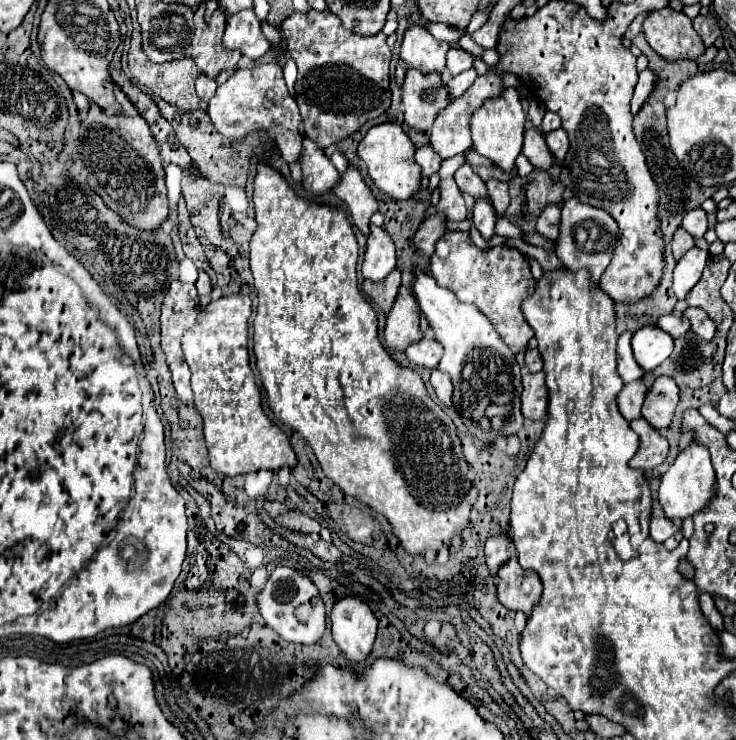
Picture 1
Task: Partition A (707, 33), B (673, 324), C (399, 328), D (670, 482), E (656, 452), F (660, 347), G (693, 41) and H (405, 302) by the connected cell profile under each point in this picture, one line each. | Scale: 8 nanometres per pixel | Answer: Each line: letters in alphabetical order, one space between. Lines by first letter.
A
B
C H
D
E
F
G

